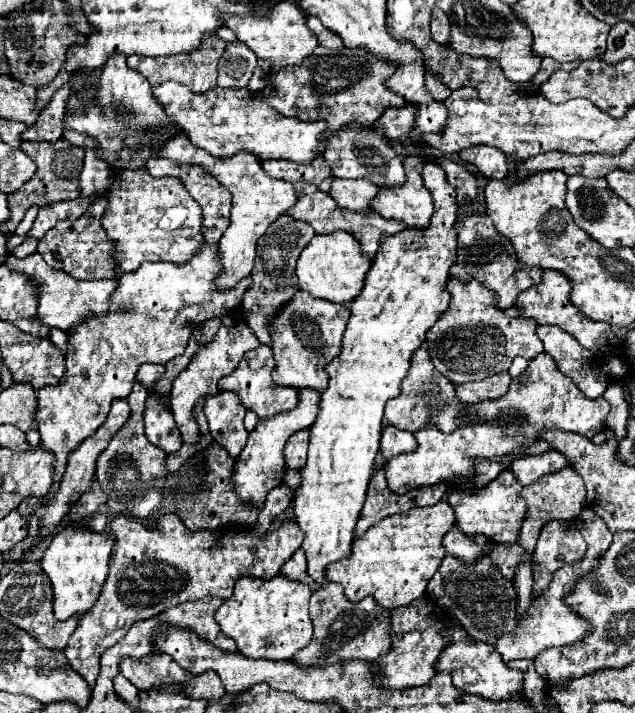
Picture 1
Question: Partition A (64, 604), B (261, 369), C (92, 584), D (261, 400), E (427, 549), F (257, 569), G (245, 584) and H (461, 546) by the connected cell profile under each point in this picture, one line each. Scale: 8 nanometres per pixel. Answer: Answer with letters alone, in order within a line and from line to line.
A C
B D
E
F
G
H

